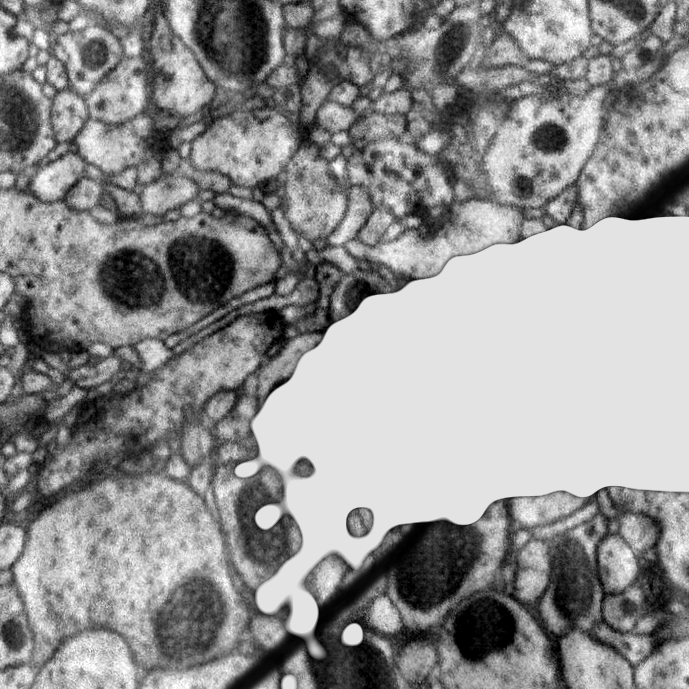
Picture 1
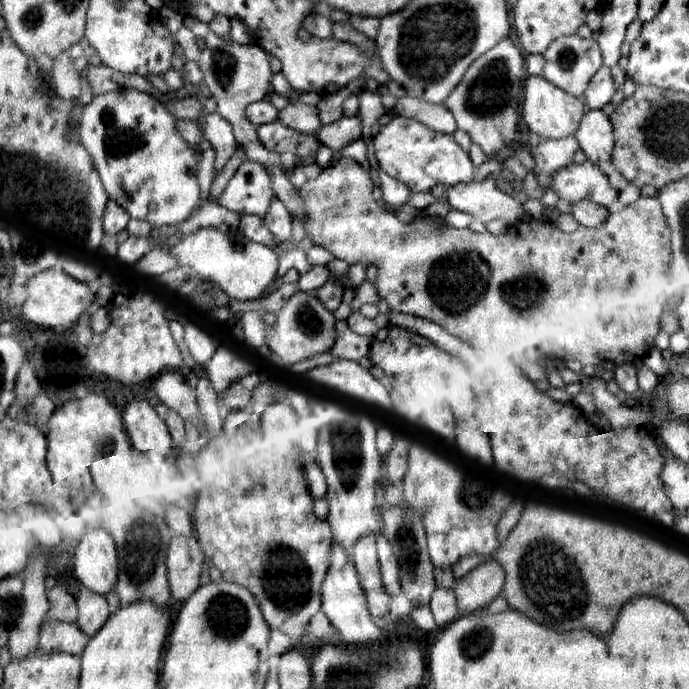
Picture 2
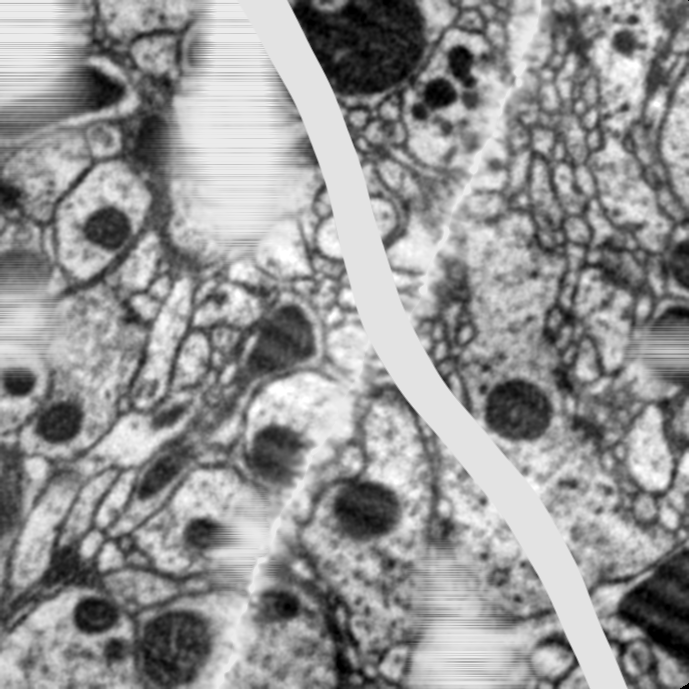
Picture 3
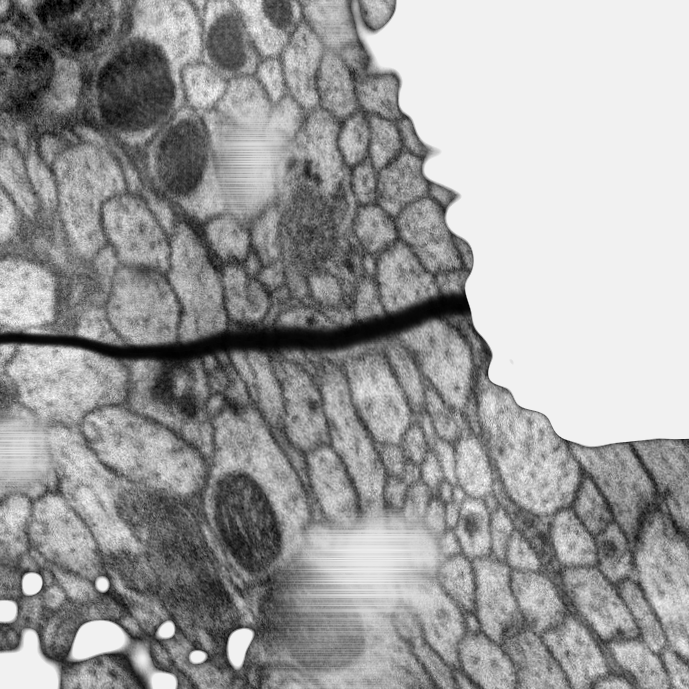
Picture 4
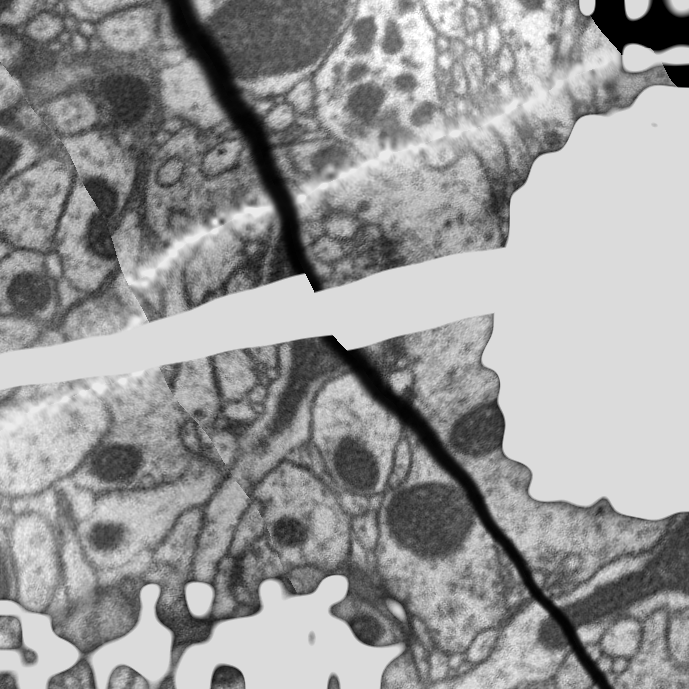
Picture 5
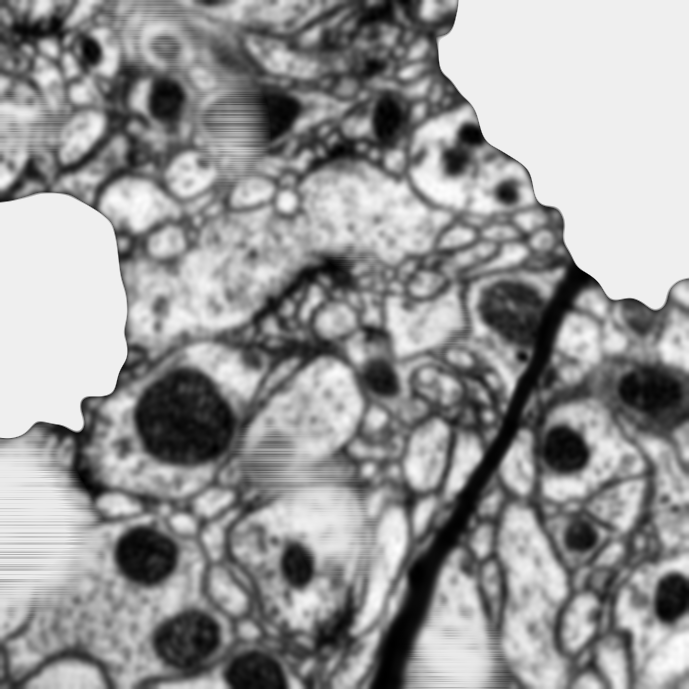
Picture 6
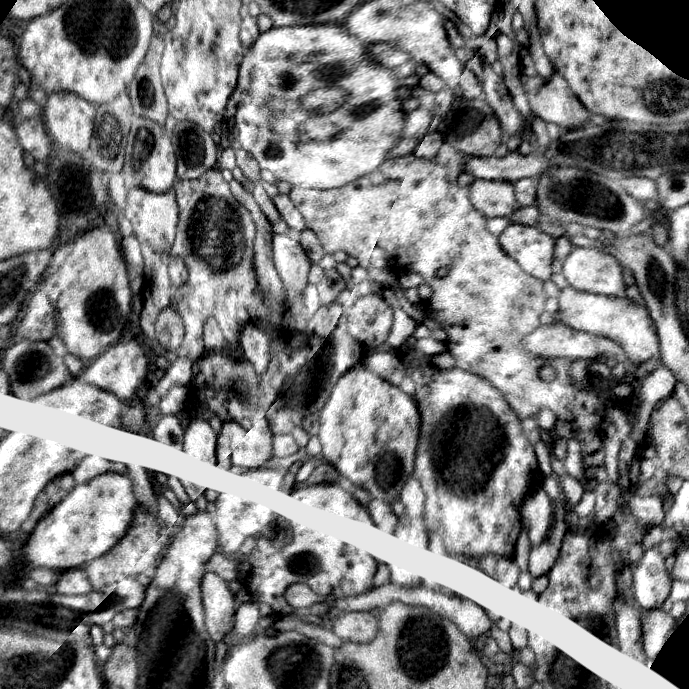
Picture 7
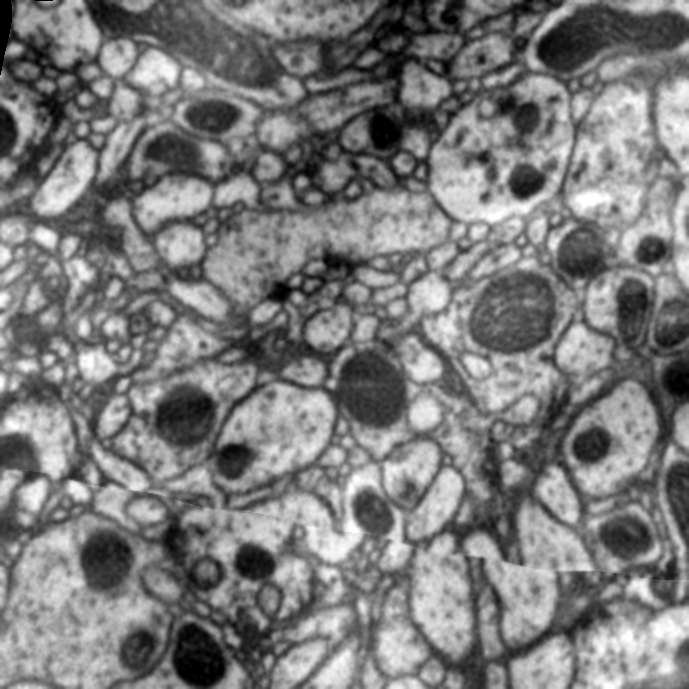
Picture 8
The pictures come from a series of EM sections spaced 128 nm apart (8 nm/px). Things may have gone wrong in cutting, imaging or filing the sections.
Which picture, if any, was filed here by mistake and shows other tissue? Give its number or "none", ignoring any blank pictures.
4

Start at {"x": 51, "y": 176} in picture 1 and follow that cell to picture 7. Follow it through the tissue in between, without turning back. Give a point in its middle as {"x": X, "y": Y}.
{"x": 620, "y": 320}

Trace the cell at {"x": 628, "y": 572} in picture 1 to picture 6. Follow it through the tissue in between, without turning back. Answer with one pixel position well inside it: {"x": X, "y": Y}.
{"x": 578, "y": 626}

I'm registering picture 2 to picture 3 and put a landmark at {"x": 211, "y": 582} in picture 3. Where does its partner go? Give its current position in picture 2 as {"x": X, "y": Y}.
{"x": 517, "y": 517}

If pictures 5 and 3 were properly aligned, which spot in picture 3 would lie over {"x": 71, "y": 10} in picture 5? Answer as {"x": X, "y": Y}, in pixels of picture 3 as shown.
{"x": 113, "y": 29}

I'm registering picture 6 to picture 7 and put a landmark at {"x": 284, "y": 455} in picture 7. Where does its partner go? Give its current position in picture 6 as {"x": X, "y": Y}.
{"x": 383, "y": 455}

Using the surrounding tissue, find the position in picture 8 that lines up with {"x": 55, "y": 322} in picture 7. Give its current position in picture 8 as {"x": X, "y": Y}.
{"x": 629, "y": 486}

